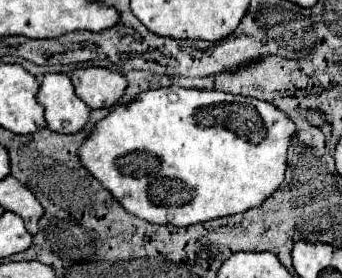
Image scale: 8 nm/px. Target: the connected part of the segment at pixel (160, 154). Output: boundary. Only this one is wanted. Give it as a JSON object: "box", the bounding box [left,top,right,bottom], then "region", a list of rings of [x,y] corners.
{"box":[78,86,296,226],"region":[[[168,86],[168,88],[156,88],[156,90],[140,92],[128,104],[116,106],[106,118],[96,122],[90,136],[78,148],[78,158],[80,158],[80,164],[126,208],[126,212],[130,212],[130,214],[146,220],[146,222],[152,222],[152,224],[190,226],[190,224],[208,222],[208,220],[214,220],[214,218],[246,212],[248,208],[262,204],[284,182],[286,146],[290,142],[290,136],[294,136],[294,134],[296,134],[296,128],[288,120],[288,116],[268,102],[262,102],[262,100],[256,100],[256,98],[246,98],[246,96],[222,94],[222,92],[216,92],[216,90],[208,92],[208,90],[186,90],[186,88],[178,88],[178,86]]]}

